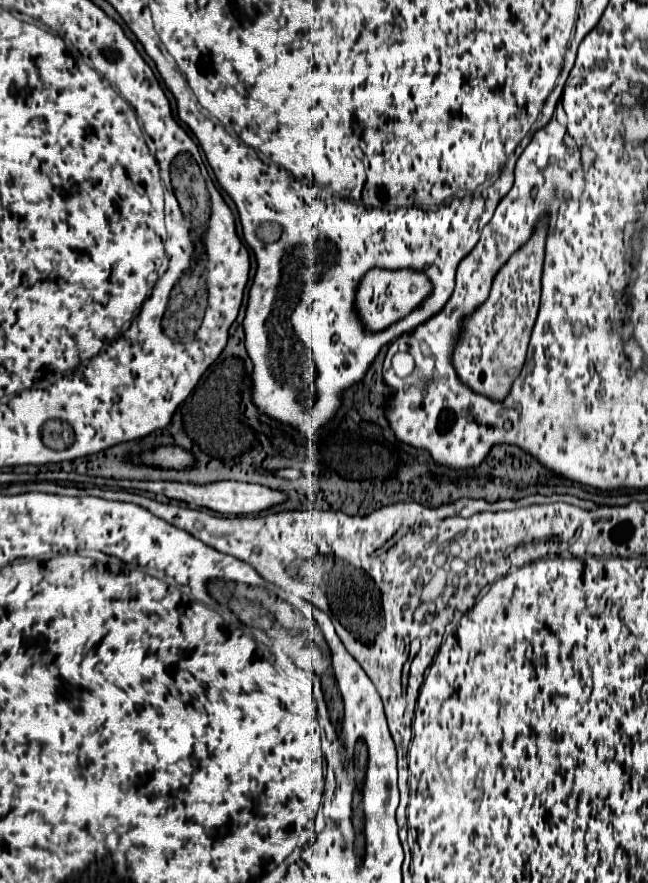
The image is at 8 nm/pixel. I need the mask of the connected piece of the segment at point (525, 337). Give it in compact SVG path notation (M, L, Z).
M547 219L535 225L531 239L511 255L511 259L497 271L491 293L485 303L459 323L459 335L453 349L451 365L455 367L459 381L479 395L487 395L491 401L503 401L525 363L525 349L529 347L531 329L537 319L541 299L541 275L545 259Z

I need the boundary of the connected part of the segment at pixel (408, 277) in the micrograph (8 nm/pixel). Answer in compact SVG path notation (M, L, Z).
M371 269L359 285L357 291L357 311L363 319L365 327L371 331L381 331L393 321L405 317L411 309L415 309L431 291L429 279L411 269L399 269L399 271L383 271L383 269Z

